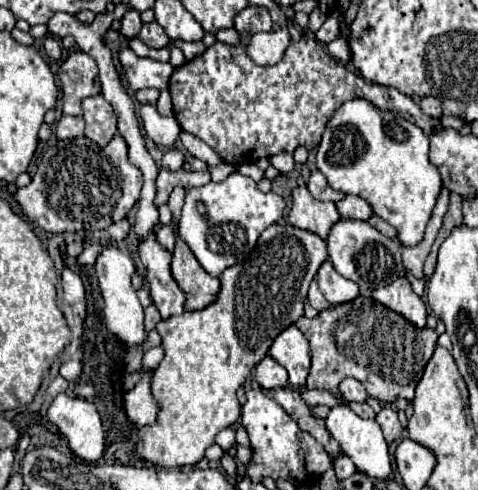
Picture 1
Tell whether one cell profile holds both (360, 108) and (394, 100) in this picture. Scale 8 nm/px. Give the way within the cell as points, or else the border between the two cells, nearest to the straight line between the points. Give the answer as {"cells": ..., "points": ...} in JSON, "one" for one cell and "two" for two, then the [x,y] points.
{"cells":"two","points":[[342,103],[349,99],[365,98],[373,103],[375,107],[383,111],[392,111],[395,115],[404,118]]}

